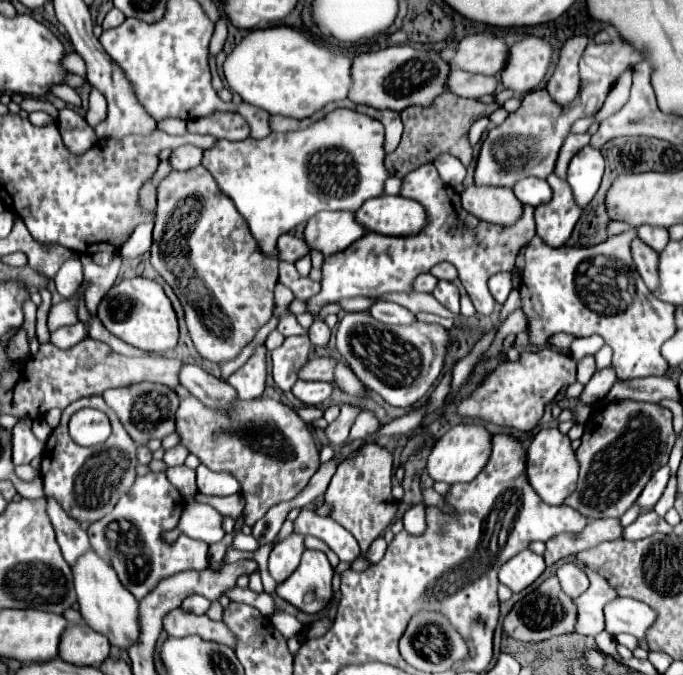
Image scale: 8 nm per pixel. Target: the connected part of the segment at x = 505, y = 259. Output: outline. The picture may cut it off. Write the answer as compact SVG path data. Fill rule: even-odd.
M426 163L426 165L418 167L416 171L410 171L402 179L400 195L408 197L408 199L414 199L414 201L424 205L426 215L428 215L428 225L420 233L406 235L406 237L386 237L386 235L380 235L380 233L368 233L368 235L360 237L356 243L352 243L348 249L324 257L322 291L308 301L308 311L312 315L316 315L326 303L332 303L332 301L338 301L338 299L344 299L344 297L372 297L372 299L376 299L376 297L382 297L386 293L412 293L412 283L418 275L428 273L434 265L438 265L442 261L450 261L454 267L458 267L460 281L462 281L464 289L468 291L476 311L482 313L482 315L490 315L494 311L496 301L488 293L486 281L498 271L512 271L518 251L536 235L534 217L532 217L534 207L524 205L524 215L520 215L520 219L514 223L514 227L496 227L494 223L484 223L482 219L476 219L474 215L470 215L468 211L464 211L460 207L460 195L456 193L456 189L442 183L442 179L438 177L436 167L432 163Z

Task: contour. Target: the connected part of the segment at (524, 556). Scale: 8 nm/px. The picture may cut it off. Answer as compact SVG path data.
M524 549L522 553L518 553L508 563L502 565L498 577L500 577L502 585L512 589L512 593L520 593L528 585L532 585L544 573L544 569L546 569L544 559L540 555Z

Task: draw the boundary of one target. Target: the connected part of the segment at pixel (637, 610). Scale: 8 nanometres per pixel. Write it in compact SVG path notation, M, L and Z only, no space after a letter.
M618 597L604 607L606 631L610 635L630 633L638 639L646 639L648 627L656 621L656 611L646 603L640 603L630 597Z

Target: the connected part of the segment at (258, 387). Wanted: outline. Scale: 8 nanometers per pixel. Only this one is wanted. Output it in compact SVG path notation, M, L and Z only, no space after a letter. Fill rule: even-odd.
M258 345L252 357L228 379L240 399L258 399L266 387L266 347Z

